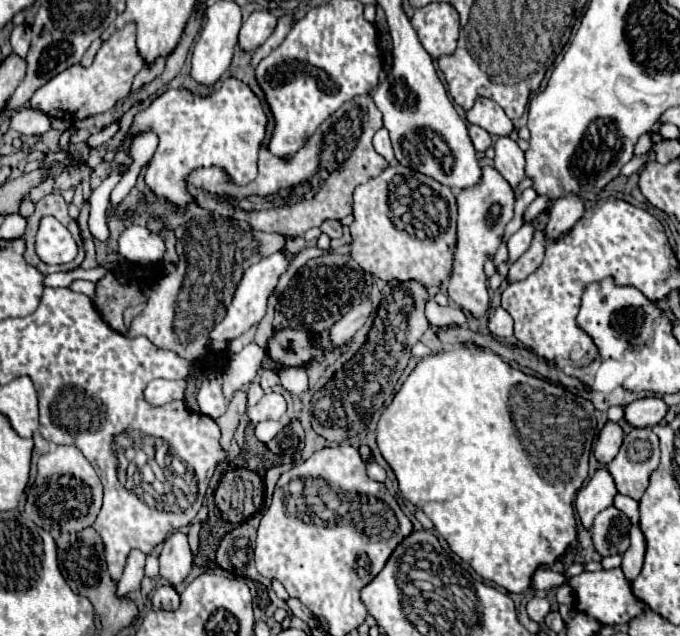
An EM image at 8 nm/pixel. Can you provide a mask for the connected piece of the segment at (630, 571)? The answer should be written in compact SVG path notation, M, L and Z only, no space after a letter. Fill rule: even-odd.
M634 524L632 530L630 530L630 546L628 546L628 550L624 552L622 564L620 564L620 568L622 568L622 572L624 572L624 576L626 576L628 582L632 582L632 580L640 574L642 564L644 564L644 552L646 552L644 534L642 534L642 530Z

